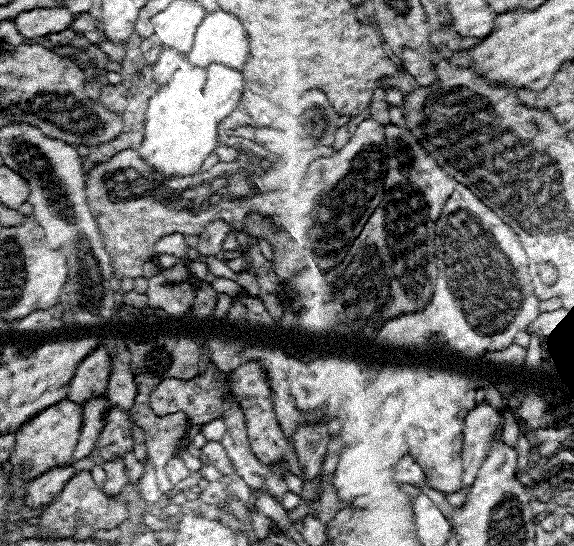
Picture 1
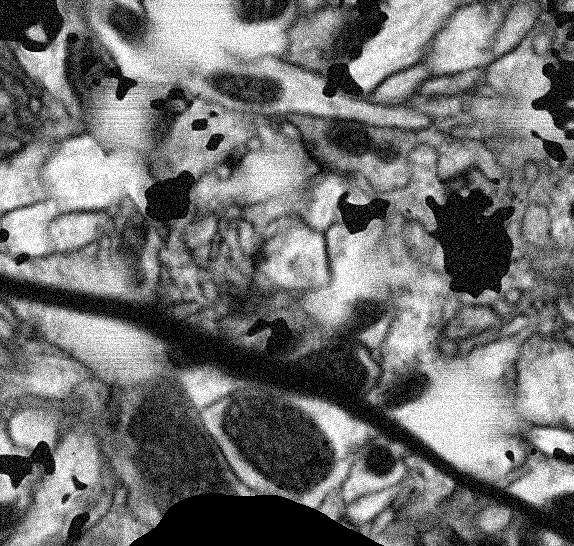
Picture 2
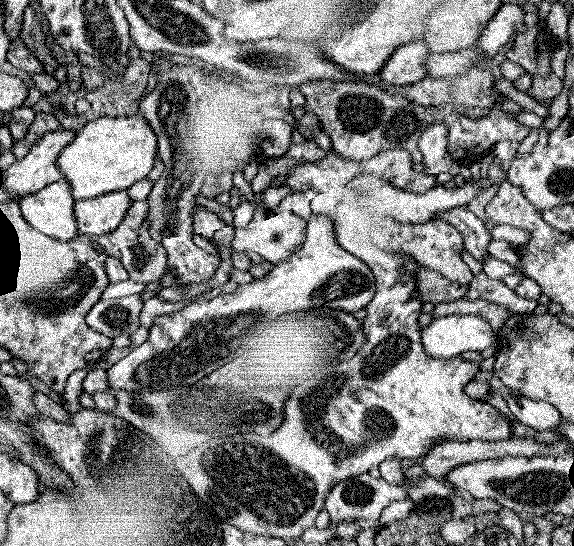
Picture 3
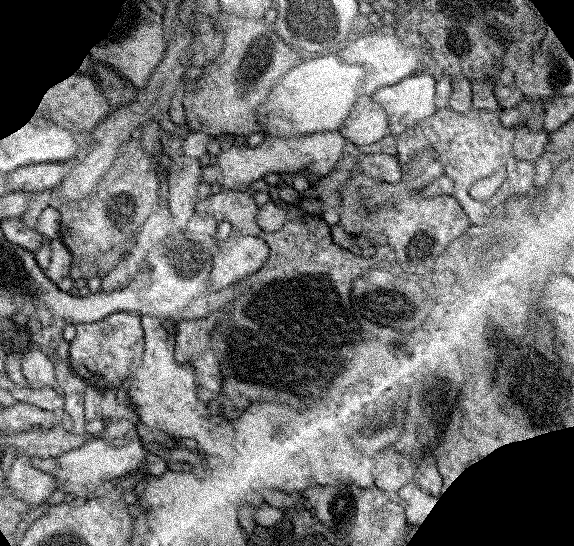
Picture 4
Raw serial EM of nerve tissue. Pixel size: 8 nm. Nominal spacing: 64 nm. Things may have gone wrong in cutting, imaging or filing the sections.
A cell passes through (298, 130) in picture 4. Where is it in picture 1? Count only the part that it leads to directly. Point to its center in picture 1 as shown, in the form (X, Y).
(181, 126)

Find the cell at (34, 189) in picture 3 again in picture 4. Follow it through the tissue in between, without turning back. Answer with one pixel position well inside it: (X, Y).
(386, 59)

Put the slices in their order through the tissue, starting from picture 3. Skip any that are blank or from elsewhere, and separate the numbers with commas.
3, 1, 2, 4

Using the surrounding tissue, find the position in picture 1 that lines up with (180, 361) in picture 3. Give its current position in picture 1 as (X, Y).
(359, 184)

